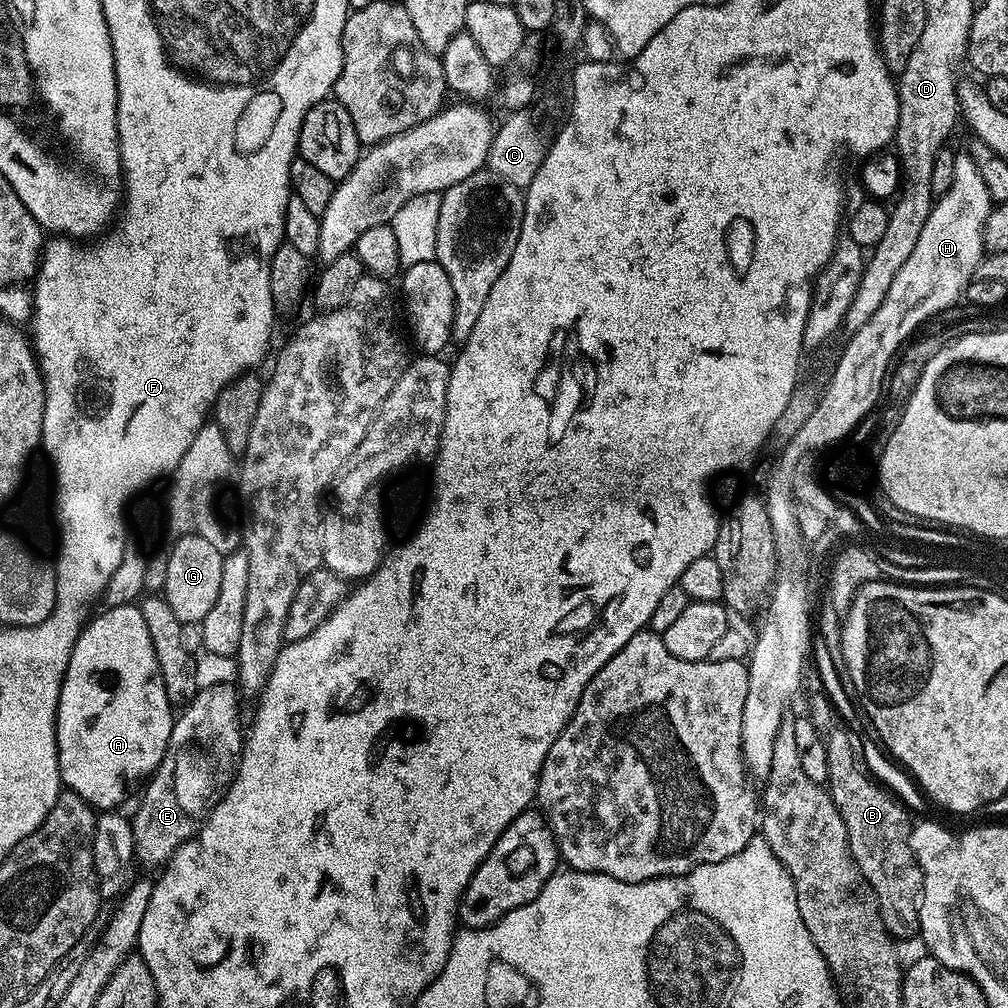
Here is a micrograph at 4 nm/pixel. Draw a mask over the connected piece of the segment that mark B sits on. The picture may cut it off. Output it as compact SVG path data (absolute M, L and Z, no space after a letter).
M839 727L827 733L824 741L828 771L826 787L834 806L838 806L838 814L842 814L842 822L846 822L850 854L856 859L862 878L866 878L878 898L882 922L888 933L893 938L915 937L920 926L918 897L924 887L924 879L916 855L908 845L910 819L903 806L864 773L863 766L856 761L856 748L848 733L851 731L847 727Z

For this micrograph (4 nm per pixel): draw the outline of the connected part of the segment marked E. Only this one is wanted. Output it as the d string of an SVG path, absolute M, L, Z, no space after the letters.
M212 684L197 689L196 695L185 705L184 711L175 717L171 728L170 742L162 762L145 783L143 796L135 814L132 814L133 857L146 868L159 869L170 862L176 851L186 841L192 839L203 827L217 803L228 792L235 780L240 753L243 752L244 736L238 724L237 687L230 684Z

